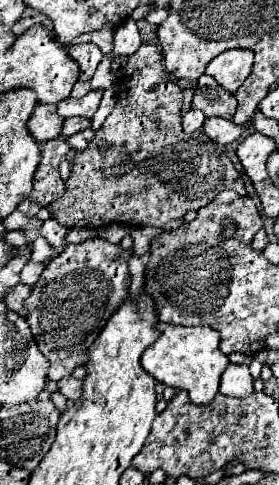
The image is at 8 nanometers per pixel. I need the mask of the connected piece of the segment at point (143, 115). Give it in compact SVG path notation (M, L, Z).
M141 44L127 64L117 74L117 102L103 126L83 152L75 154L71 164L71 178L65 182L65 194L49 206L51 216L67 228L101 228L109 224L123 226L155 226L163 228L167 222L183 218L189 210L207 206L219 192L231 188L247 196L243 180L229 156L219 150L203 132L185 134L181 128L183 94L179 84L165 72L161 50L155 44Z

